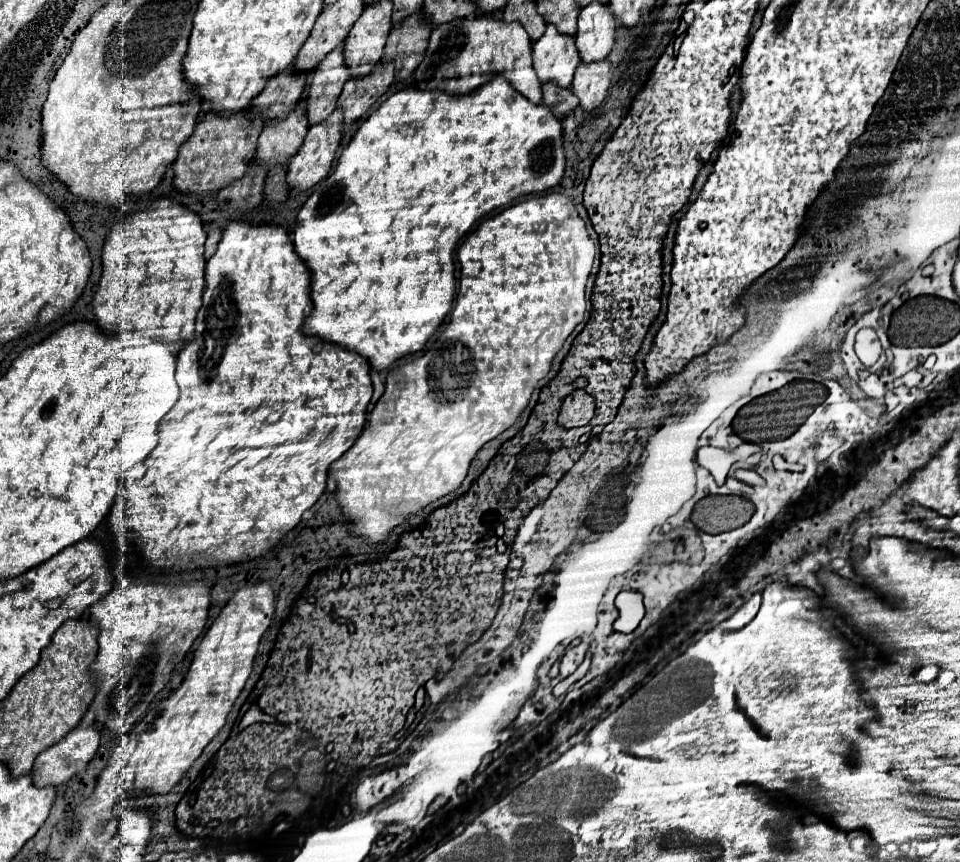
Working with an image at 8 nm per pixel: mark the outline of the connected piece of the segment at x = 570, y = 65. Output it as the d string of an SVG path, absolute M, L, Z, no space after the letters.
M554 25L546 27L546 33L532 45L534 69L542 83L554 81L560 87L572 83L574 71L580 65L578 49L572 35L562 35Z

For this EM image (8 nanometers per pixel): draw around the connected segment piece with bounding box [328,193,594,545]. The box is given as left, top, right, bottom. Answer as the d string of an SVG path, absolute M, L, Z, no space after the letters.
M546 193L546 195L530 197L526 201L520 201L512 207L504 209L502 213L482 221L478 225L478 229L470 237L466 237L466 241L460 245L458 261L462 265L460 287L458 287L458 295L456 295L452 317L450 317L446 331L440 333L440 337L434 343L430 343L428 349L418 359L404 363L404 365L396 365L394 369L388 371L386 389L384 389L382 397L378 399L374 411L370 413L368 427L356 439L356 443L338 461L332 463L332 467L328 471L338 481L338 505L342 509L342 513L354 523L354 533L362 535L366 539L366 543L370 543L370 545L384 541L388 537L390 529L400 525L406 515L420 511L424 505L428 505L434 499L440 499L442 495L448 495L450 491L460 487L462 479L468 473L468 465L476 457L478 449L486 441L498 437L504 429L514 425L518 415L528 405L532 389L548 373L554 355L560 351L562 343L574 331L574 327L584 319L584 311L586 311L584 289L586 289L586 281L588 281L588 275L590 275L592 263L594 263L594 243L592 243L592 239L586 231L586 223L578 215L574 203L562 193Z

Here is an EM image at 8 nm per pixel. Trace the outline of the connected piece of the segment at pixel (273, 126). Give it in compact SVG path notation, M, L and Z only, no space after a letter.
M298 101L296 107L284 119L270 119L258 139L256 159L268 165L284 163L298 151L308 131L306 101Z

